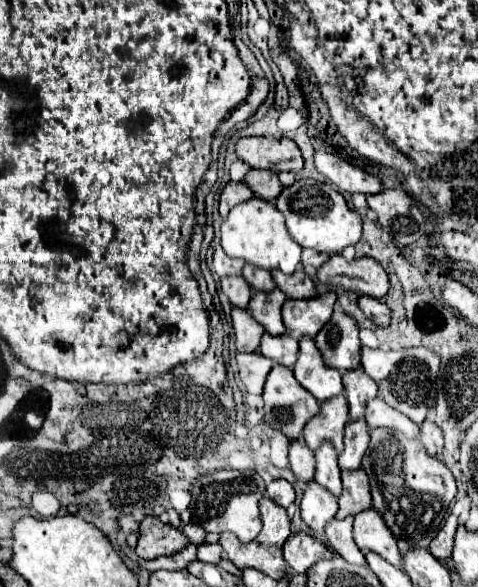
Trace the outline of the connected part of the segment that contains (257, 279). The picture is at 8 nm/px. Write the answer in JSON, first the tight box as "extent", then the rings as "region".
{"extent":[242,264,276,292],"region":[[[244,264],[242,276],[244,276],[246,282],[252,286],[252,290],[270,292],[270,290],[276,288],[270,272],[268,272],[268,270],[262,270],[262,268],[256,268],[256,266],[252,266],[252,264]]]}

